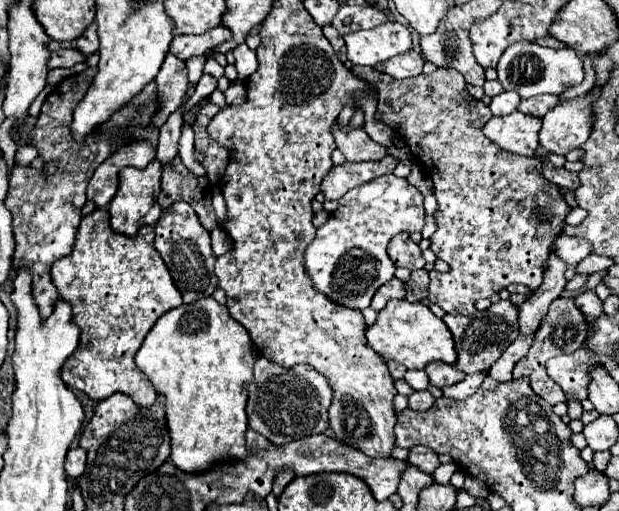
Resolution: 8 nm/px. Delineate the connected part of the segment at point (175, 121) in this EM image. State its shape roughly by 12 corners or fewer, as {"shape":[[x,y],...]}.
{"shape":[[182,116],[160,128],[156,160],[166,166],[178,156]]}

